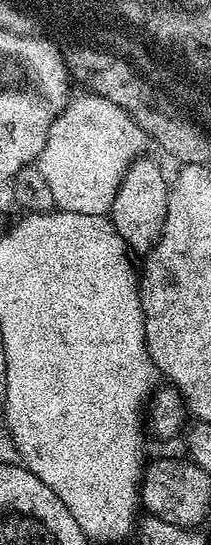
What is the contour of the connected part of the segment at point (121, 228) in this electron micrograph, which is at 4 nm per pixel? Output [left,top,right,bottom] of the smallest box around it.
[109,156,168,256]

